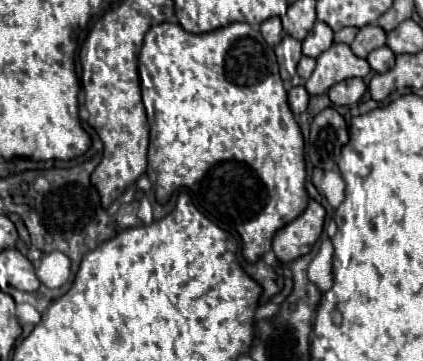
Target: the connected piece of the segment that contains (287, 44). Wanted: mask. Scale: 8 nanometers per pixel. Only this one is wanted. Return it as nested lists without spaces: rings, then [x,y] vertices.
[[[284,35],[280,45],[276,45],[276,57],[280,65],[280,77],[284,83],[290,83],[292,75],[296,73],[296,65],[302,57],[302,43],[294,37]]]

